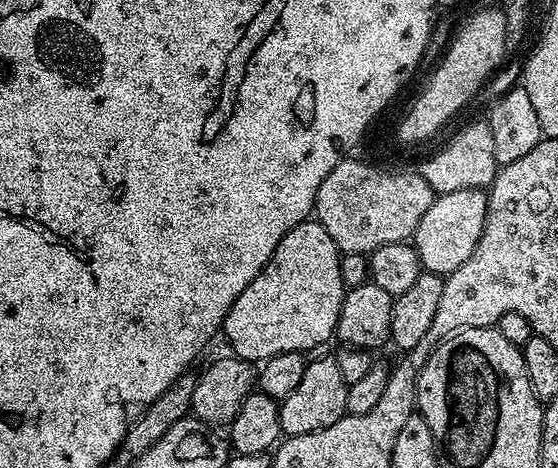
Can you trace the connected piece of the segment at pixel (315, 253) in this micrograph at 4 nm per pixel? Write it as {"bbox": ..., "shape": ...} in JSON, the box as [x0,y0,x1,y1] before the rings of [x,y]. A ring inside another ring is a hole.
{"bbox":[224,221,347,361],"shape":[[[307,221],[296,225],[276,245],[268,265],[264,265],[262,272],[253,279],[236,297],[236,301],[228,309],[224,324],[224,336],[230,342],[230,347],[235,356],[247,361],[265,361],[276,357],[280,353],[300,351],[310,353],[313,347],[326,343],[338,330],[338,318],[342,302],[347,293],[340,277],[340,261],[342,255],[338,250],[336,241],[328,237],[328,229],[317,221]]]}

